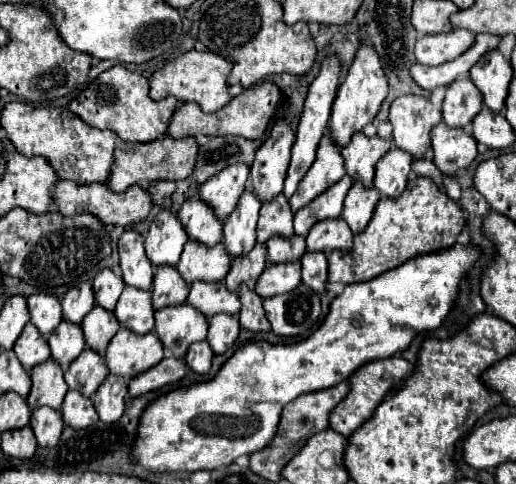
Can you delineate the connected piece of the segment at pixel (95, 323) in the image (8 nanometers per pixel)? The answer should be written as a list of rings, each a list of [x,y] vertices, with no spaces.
[[[96,305],[92,309],[92,313],[88,313],[82,321],[86,347],[96,353],[102,353],[102,355],[106,351],[106,345],[110,343],[110,339],[116,335],[118,329],[120,329],[120,325],[118,325],[114,313],[102,309],[100,305]]]

